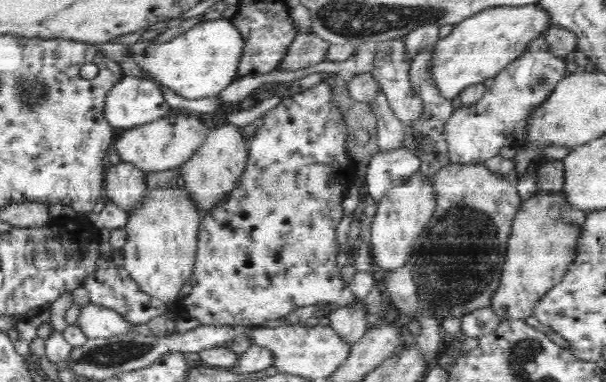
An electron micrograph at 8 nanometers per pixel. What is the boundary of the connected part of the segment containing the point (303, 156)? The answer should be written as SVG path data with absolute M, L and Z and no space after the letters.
M319 83L305 92L296 90L291 96L284 98L275 109L267 111L262 118L264 124L256 135L247 141L248 158L238 187L229 193L229 199L219 209L209 213L205 219L201 220L195 271L191 279L192 290L188 297L183 300L183 309L187 311L187 318L196 319L201 326L241 325L259 328L265 321L286 318L295 309L317 305L319 302L333 303L335 307L353 309L362 300L343 282L335 262L338 250L335 229L344 216L341 207L344 194L341 192L337 175L343 168L352 165L353 161L346 155L347 130L345 130L345 121L341 119L337 111L330 87L326 83Z

